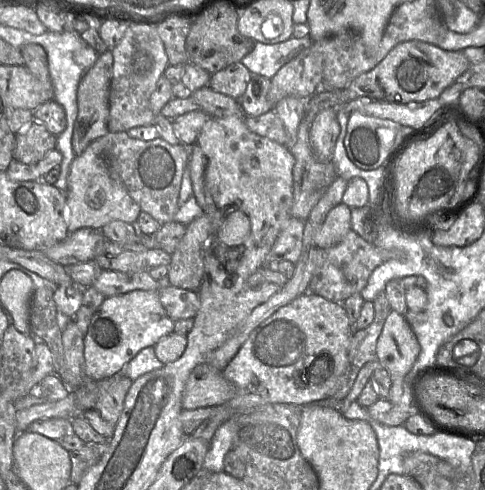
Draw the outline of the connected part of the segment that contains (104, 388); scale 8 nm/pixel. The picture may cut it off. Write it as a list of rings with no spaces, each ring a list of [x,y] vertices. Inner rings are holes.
[[[115,374],[94,382],[97,383],[98,387],[96,409],[104,420],[116,425],[123,410],[125,397],[133,380],[126,375]]]

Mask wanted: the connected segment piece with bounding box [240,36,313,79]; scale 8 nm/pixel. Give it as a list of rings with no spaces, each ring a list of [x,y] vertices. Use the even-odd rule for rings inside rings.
[[[292,36],[286,41],[265,44],[254,42],[251,52],[241,59],[251,74],[258,74],[271,79],[286,63],[296,57],[300,52],[312,46],[309,36],[296,38]]]

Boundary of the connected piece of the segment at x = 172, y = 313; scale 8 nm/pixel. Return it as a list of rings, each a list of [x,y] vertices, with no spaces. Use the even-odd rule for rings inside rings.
[[[169,285],[161,286],[158,294],[167,315],[174,322],[194,318],[201,305],[197,291]]]

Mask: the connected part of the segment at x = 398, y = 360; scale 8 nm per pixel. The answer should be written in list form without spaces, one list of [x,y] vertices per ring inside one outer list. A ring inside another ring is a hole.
[[[391,310],[377,341],[377,359],[393,380],[408,374],[419,353],[420,345],[404,315]]]

